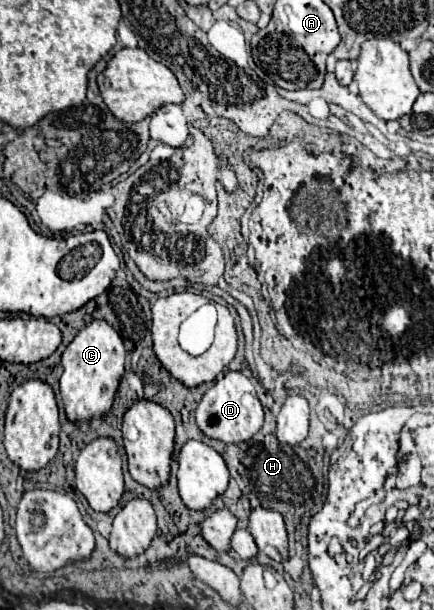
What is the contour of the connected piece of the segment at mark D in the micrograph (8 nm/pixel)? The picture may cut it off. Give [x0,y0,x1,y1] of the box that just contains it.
[196,372,264,444]

